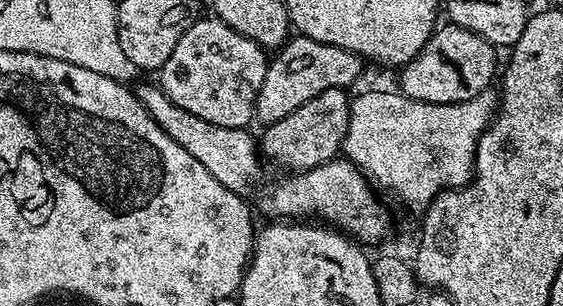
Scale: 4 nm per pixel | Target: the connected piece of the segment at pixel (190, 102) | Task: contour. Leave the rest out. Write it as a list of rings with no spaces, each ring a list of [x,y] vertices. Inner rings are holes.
[[[202,16],[186,33],[182,40],[174,44],[174,52],[162,64],[158,71],[158,85],[166,96],[178,108],[184,108],[193,116],[198,116],[210,124],[218,124],[222,128],[245,129],[254,118],[258,88],[262,88],[262,80],[266,80],[266,72],[270,65],[270,58],[265,47],[258,45],[254,40],[234,32],[224,21],[215,16]]]

